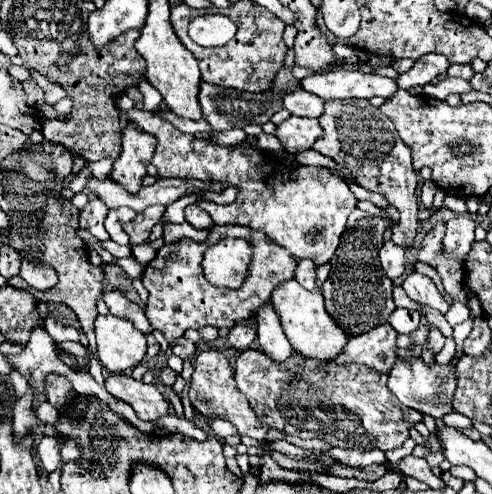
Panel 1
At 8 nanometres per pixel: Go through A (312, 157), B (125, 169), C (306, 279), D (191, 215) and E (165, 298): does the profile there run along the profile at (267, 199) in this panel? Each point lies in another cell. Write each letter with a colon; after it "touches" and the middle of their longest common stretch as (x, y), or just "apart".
A: touches (312, 165)
B: touches (155, 145)
C: touches (308, 259)
D: touches (206, 213)
E: touches (260, 231)

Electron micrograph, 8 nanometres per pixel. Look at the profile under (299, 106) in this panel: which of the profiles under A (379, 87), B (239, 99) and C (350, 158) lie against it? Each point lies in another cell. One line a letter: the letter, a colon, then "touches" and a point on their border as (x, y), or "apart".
A: touches (312, 94)
B: touches (286, 92)
C: touches (323, 110)

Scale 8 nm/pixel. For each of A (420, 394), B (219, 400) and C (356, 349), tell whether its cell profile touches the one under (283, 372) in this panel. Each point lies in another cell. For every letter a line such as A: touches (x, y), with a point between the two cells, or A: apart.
A: touches (399, 399)
B: touches (248, 401)
C: touches (362, 363)

